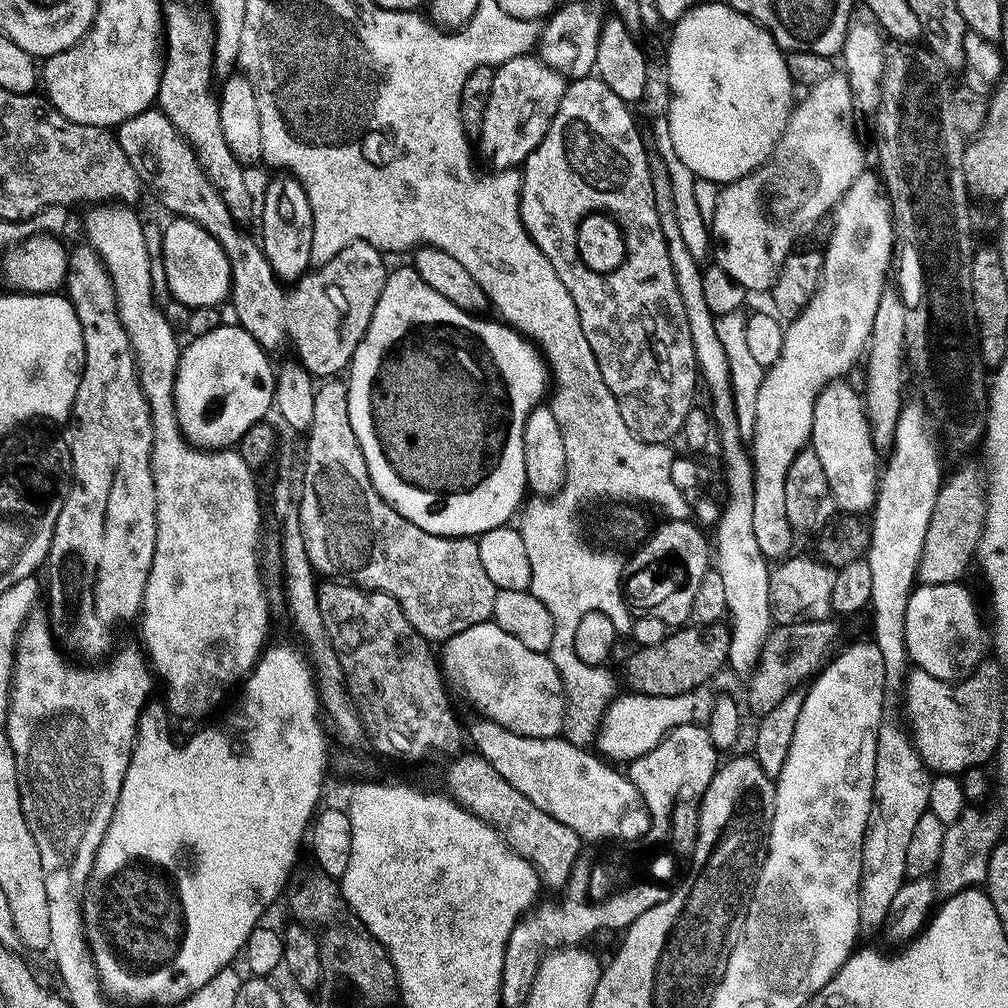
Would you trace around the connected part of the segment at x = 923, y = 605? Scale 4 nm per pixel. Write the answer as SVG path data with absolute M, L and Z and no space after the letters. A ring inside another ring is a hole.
M963 583L946 586L925 584L917 587L908 599L904 637L909 657L915 665L922 665L923 671L939 680L959 682L971 676L985 659L980 616L976 613L971 594L964 587Z

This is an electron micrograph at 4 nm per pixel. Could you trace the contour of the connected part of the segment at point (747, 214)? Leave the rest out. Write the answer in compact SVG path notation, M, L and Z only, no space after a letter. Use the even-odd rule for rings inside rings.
M834 74L826 82L807 89L804 101L792 109L792 117L786 126L786 134L778 142L776 153L757 172L727 185L716 204L716 213L710 216L711 243L714 245L715 263L740 285L745 293L771 293L776 277L793 255L796 243L807 234L824 215L831 213L842 198L865 175L864 144L856 129L855 94L844 74Z

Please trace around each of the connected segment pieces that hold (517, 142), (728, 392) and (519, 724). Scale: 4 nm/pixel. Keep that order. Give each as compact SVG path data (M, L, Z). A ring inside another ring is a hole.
M532 54L501 64L496 70L494 88L478 135L481 154L488 160L495 160L502 170L521 167L545 141L554 118L560 112L567 85L564 77Z
M657 167L652 174L654 182L654 194L656 195L656 205L660 215L660 225L662 234L666 238L666 246L670 250L670 262L674 266L674 274L678 278L678 290L682 294L682 302L686 306L686 318L690 318L690 334L694 338L694 350L696 351L696 366L699 375L702 377L702 384L712 391L712 406L710 405L711 415L714 417L715 427L718 429L718 438L724 443L724 476L728 479L728 501L724 500L723 516L720 523L715 526L716 540L714 536L714 570L722 574L726 585L726 602L728 603L728 616L730 631L732 634L732 645L728 662L731 671L736 671L743 678L751 677L756 670L756 665L760 663L760 655L764 649L764 643L774 631L774 621L772 618L772 607L770 606L770 582L772 572L770 571L769 561L762 554L758 546L758 538L754 535L754 506L756 498L756 470L752 462L751 455L746 451L746 444L742 441L739 430L739 420L736 417L735 394L732 392L730 362L727 361L726 350L723 349L722 342L718 338L718 330L715 329L717 317L713 316L711 308L707 306L706 295L703 289L704 272L701 265L696 264L694 258L686 248L685 239L682 238L682 231L679 230L679 214L676 212L676 197L674 195L674 180L668 177L668 172L664 168Z
M495 622L458 634L442 651L447 679L468 695L481 717L532 740L555 740L563 733L568 704L562 678L545 653L526 650L518 638L510 638Z

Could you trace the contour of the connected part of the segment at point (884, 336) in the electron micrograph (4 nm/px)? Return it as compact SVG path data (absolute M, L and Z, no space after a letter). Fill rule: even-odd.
M897 287L884 288L879 302L871 342L866 353L866 390L864 389L865 408L868 423L872 430L872 441L882 452L891 451L896 444L898 422L906 403L904 397L904 368L906 369L906 310Z

